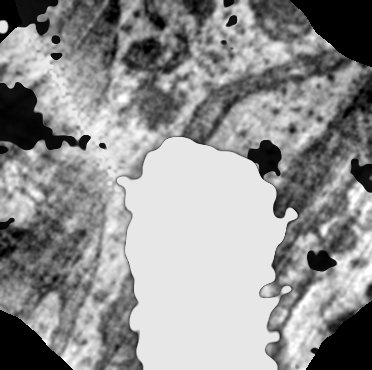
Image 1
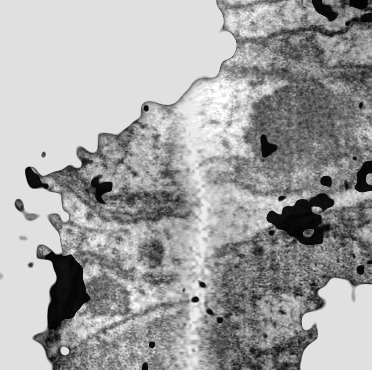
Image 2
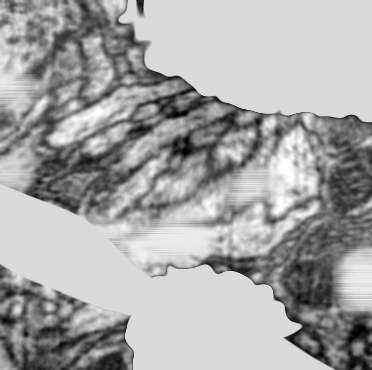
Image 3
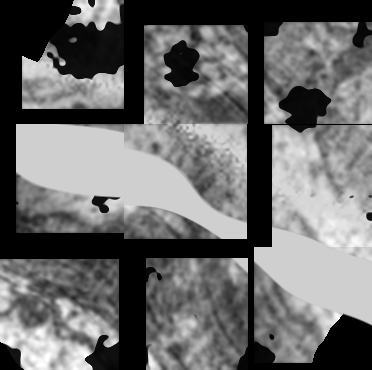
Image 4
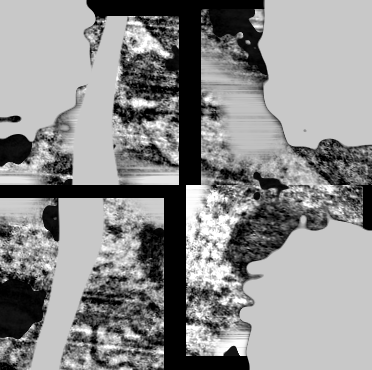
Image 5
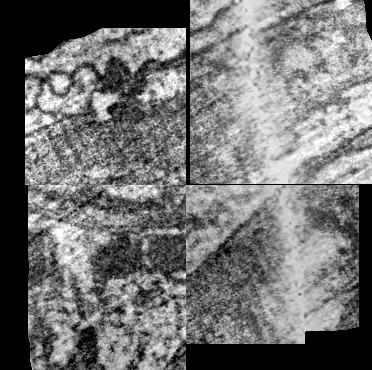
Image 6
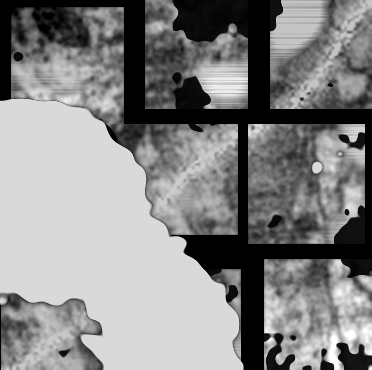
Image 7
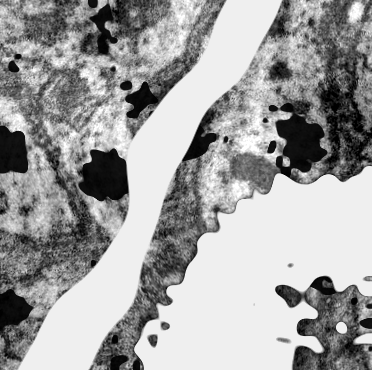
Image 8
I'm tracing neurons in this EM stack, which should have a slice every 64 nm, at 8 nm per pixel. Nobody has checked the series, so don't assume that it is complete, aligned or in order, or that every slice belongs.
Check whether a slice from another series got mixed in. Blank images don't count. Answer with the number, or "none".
3

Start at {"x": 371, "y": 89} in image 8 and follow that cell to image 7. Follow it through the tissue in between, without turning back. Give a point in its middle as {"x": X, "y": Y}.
{"x": 363, "y": 57}

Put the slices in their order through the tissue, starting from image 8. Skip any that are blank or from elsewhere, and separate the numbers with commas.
8, 5, 2, 1, 4, 6, 7

